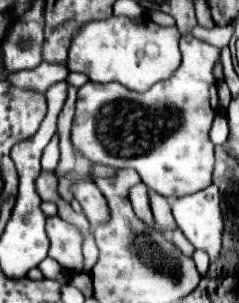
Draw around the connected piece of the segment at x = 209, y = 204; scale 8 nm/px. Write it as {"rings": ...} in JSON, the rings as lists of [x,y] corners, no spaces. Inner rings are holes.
{"rings":[[[215,185],[203,191],[185,195],[173,203],[173,217],[197,249],[203,249],[213,263],[219,259],[219,247],[223,243],[223,215],[221,215],[221,195]]]}

